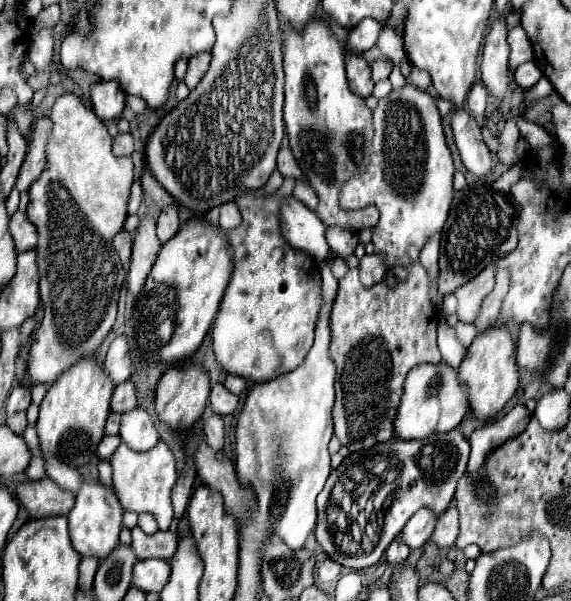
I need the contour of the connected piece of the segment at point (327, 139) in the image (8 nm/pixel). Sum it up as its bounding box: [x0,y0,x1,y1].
[283,19,379,233]

